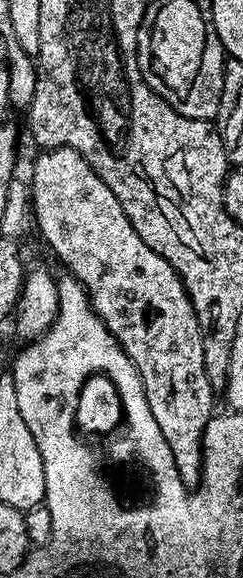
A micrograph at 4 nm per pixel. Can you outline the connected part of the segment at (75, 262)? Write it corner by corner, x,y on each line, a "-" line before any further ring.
60,147
59,149
47,149
37,155
39,157
34,161
34,170
30,173
30,185
28,184
28,197
32,202
33,220
34,217
38,220
38,229
42,232
43,239
50,244
51,251
62,260
62,265
66,268
63,270
75,281
82,284
83,289
90,297
90,306
93,307
94,314
102,320
104,327
108,327
108,331
120,343
120,347
128,355
128,359
132,359
132,363
142,380
142,390
148,399
152,419
156,419
156,427
160,427
161,440
164,442
165,448
172,451
172,459
176,463
179,481
186,487
197,486
202,479
202,436
211,417
215,416
216,413
216,408
214,409
216,391
212,387
212,383
208,383
200,323
196,319
196,311
192,307
190,296
186,294
184,283
178,278
178,273
173,267
160,255
156,255
156,251
152,251
152,247
148,247
148,243
144,243
144,239
140,239
140,235
136,235
136,227
132,227
128,215
124,215
124,207
120,207
120,199
116,199
116,195
112,195
108,183
104,183
104,179
100,179
100,175
96,175
96,171
92,171
92,167
77,151
69,149
69,147

